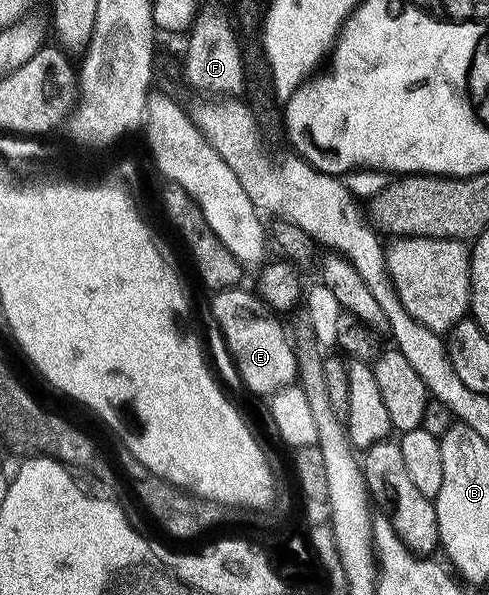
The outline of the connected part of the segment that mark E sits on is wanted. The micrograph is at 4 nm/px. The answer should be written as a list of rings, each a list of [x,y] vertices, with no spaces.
[[[244,287],[235,289],[222,289],[211,294],[212,317],[228,344],[228,353],[236,364],[236,373],[244,380],[244,385],[252,393],[265,393],[271,395],[279,389],[285,389],[293,384],[298,377],[298,361],[292,357],[292,349],[275,321],[275,316],[262,310],[257,294],[247,293]]]

